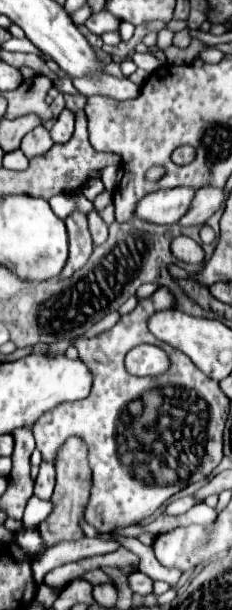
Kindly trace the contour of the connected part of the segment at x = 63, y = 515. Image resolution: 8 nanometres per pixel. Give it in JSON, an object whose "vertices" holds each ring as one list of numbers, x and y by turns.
{"vertices":[[67,438,67,442,63,442,63,448,59,448,59,454,55,458,55,468,57,468,57,486,51,496,53,510,39,526,39,534,43,534,47,546,55,546,61,540,79,540,85,536,81,530,81,518,89,502,91,468,87,462,87,446,83,446,81,438]]}

